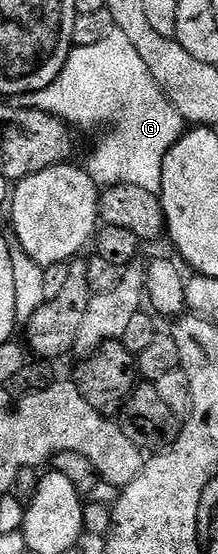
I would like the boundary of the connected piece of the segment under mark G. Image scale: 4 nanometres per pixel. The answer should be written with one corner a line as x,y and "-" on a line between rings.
114,27
107,38
81,46
76,45
69,52
68,60
59,78
40,92
30,93
27,104
41,112
60,117
66,124
78,128
115,126
99,142
93,156
87,163
87,171
99,186
133,183
154,193
160,193
163,166
171,146
187,131
187,121
181,111
174,106
168,96
154,81
147,62
143,61
139,50
131,42
130,36
122,28

